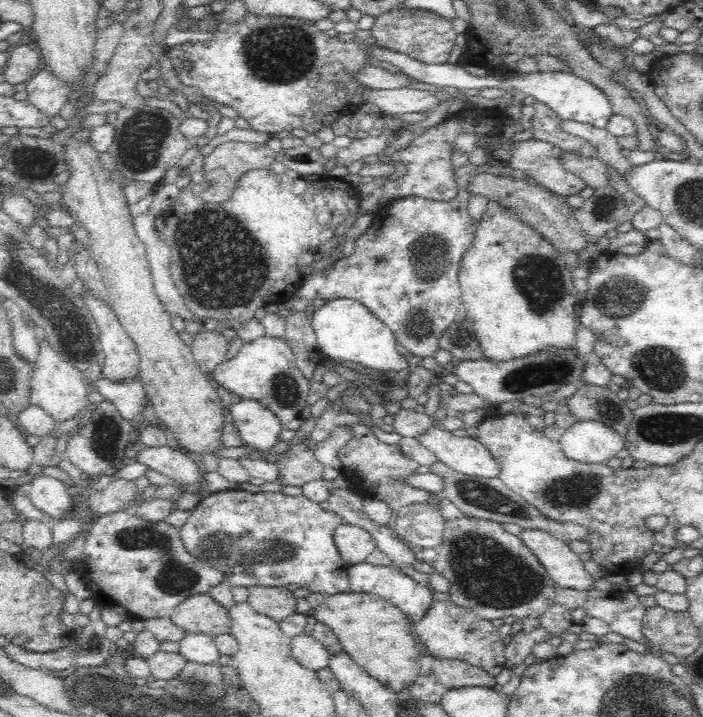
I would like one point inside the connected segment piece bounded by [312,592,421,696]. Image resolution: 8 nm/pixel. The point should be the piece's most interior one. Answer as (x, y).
(376, 635)

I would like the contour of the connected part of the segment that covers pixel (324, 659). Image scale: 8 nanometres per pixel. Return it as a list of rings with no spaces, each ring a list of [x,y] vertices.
[[[302,633],[291,639],[291,656],[304,668],[319,671],[328,667],[331,654],[311,634]]]

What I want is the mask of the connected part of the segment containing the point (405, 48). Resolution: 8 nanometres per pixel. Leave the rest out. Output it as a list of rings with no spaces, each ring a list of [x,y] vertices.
[[[403,5],[392,8],[378,17],[371,28],[372,39],[381,48],[404,54],[414,61],[427,66],[444,66],[448,64],[452,49],[456,45],[457,33],[452,28],[452,22],[431,10],[423,8],[406,8]]]

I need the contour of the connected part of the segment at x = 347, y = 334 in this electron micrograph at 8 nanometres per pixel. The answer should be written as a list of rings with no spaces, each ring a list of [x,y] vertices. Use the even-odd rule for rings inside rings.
[[[340,298],[317,308],[310,317],[317,343],[324,355],[335,362],[373,368],[382,372],[408,372],[409,360],[396,350],[394,333],[359,300]]]

